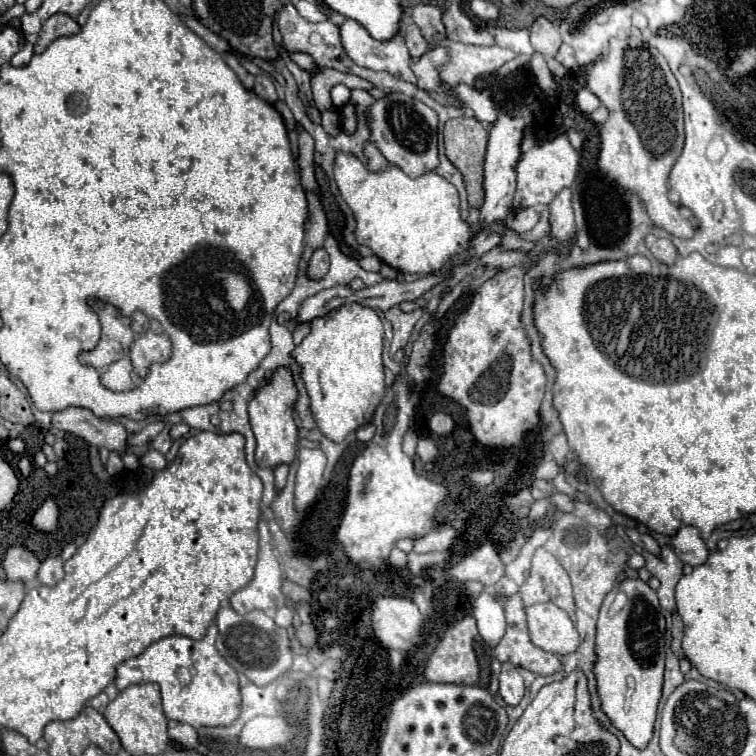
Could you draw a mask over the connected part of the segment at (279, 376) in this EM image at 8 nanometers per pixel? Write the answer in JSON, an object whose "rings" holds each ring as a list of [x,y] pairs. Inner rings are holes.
{"rings":[[[278,368],[266,386],[262,386],[254,398],[250,400],[248,414],[250,414],[250,426],[256,438],[256,464],[260,468],[276,468],[280,464],[292,464],[296,460],[296,448],[298,448],[298,428],[292,418],[294,402],[298,398],[296,386],[292,382],[292,374],[288,368]]]}

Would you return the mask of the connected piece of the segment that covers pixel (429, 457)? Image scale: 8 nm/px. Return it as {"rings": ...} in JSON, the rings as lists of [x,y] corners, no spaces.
{"rings":[[[420,438],[416,454],[422,458],[422,462],[434,462],[436,456],[438,456],[438,450],[436,450],[436,444],[430,438]]]}

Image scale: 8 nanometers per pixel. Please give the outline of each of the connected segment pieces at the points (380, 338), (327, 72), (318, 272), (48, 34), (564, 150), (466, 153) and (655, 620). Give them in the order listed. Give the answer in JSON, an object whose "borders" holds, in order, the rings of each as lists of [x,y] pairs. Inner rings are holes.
{"borders":[[[[344,304],[326,316],[314,318],[310,334],[294,348],[292,358],[300,364],[300,378],[306,384],[310,396],[310,414],[316,420],[320,432],[332,442],[342,442],[356,428],[372,422],[372,416],[384,396],[384,328],[376,310],[362,304]]],[[[320,68],[312,76],[312,94],[314,94],[316,108],[320,112],[324,112],[324,110],[330,108],[330,104],[332,104],[332,100],[330,100],[330,88],[336,86],[336,84],[344,84],[350,90],[354,90],[354,88],[370,90],[372,88],[372,84],[368,80],[362,80],[358,76],[344,74],[344,72],[338,72],[338,70],[330,70],[330,68]]],[[[318,248],[314,250],[310,262],[308,262],[308,272],[306,276],[310,280],[322,280],[326,274],[328,274],[328,268],[330,268],[330,260],[328,260],[328,252],[324,248]]],[[[58,12],[58,14],[50,16],[50,18],[44,22],[44,26],[42,26],[40,34],[38,34],[38,42],[36,42],[36,46],[34,46],[34,52],[40,54],[40,52],[44,52],[56,38],[60,38],[60,36],[70,36],[70,34],[76,34],[76,32],[80,32],[78,22],[76,22],[74,18]]],[[[531,130],[525,132],[518,161],[518,190],[514,196],[516,208],[528,208],[528,206],[540,206],[540,204],[546,206],[550,204],[550,200],[554,200],[554,196],[562,188],[572,186],[578,172],[578,164],[580,164],[580,154],[568,142],[568,137],[565,135],[561,134],[538,144]]],[[[454,118],[444,126],[444,146],[448,160],[462,172],[468,190],[470,208],[480,208],[484,202],[484,154],[488,130],[474,118]]],[[[624,580],[618,588],[614,588],[598,616],[598,630],[596,630],[596,688],[602,702],[602,710],[608,720],[626,736],[626,740],[642,750],[652,740],[654,734],[654,720],[658,702],[662,696],[662,674],[664,674],[664,612],[658,604],[656,592],[642,582]],[[618,594],[624,594],[626,600],[622,606],[614,606]]]]}

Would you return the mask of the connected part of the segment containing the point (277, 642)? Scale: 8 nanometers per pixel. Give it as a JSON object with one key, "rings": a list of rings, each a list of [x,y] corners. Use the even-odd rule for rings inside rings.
{"rings":[[[224,606],[216,616],[216,624],[220,630],[218,638],[216,638],[218,652],[222,656],[226,656],[224,660],[236,672],[242,672],[254,684],[266,686],[290,670],[294,654],[290,648],[288,632],[286,632],[286,628],[276,626],[274,620],[270,616],[266,616],[262,610],[254,610],[254,612],[240,616],[230,606]]]}

